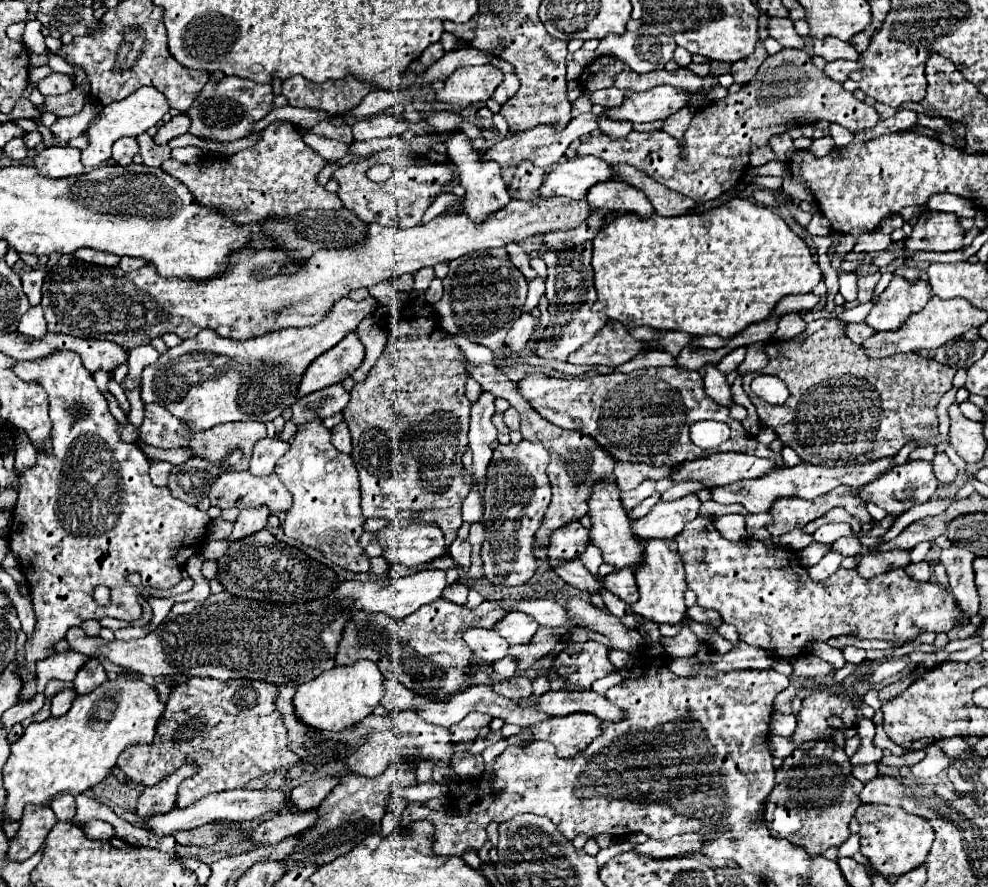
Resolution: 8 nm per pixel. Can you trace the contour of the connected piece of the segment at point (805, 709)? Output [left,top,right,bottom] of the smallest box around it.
[790,691,856,747]

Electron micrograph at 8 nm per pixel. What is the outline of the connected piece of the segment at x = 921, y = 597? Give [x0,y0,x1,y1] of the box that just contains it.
[676,515,968,659]

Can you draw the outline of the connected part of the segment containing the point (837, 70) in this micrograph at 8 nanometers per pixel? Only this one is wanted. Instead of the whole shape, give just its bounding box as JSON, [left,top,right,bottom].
[824,61,858,83]

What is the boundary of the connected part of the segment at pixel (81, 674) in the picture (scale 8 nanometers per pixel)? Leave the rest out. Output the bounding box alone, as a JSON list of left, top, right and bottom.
[74,659,106,695]

